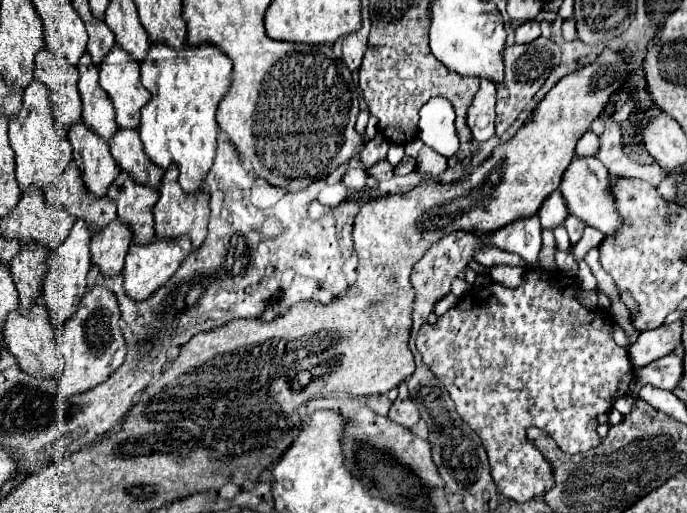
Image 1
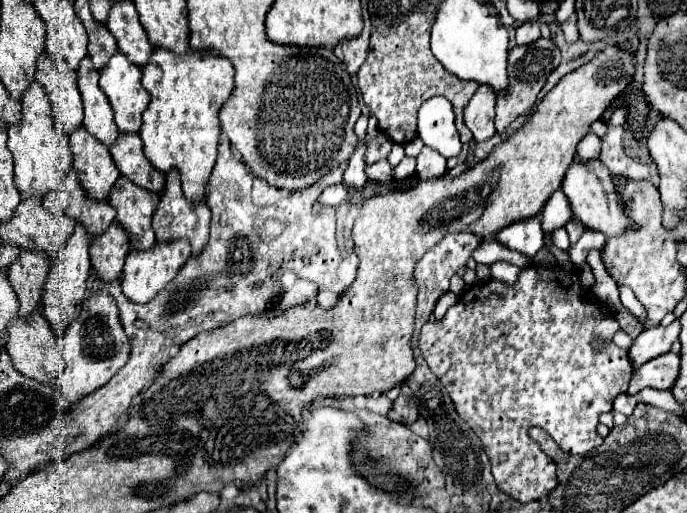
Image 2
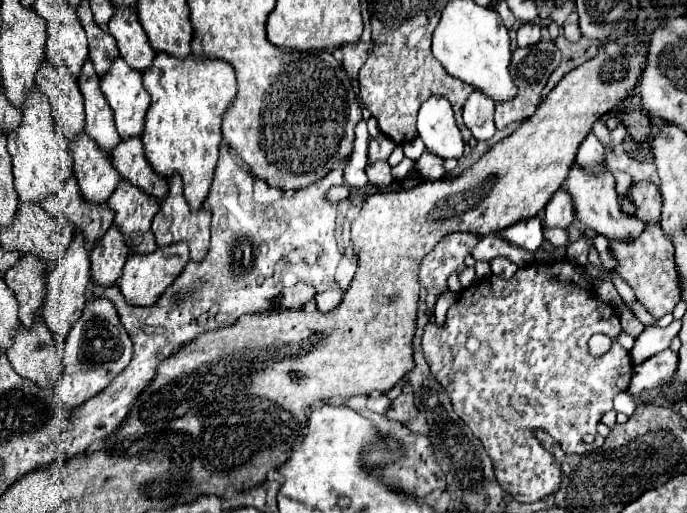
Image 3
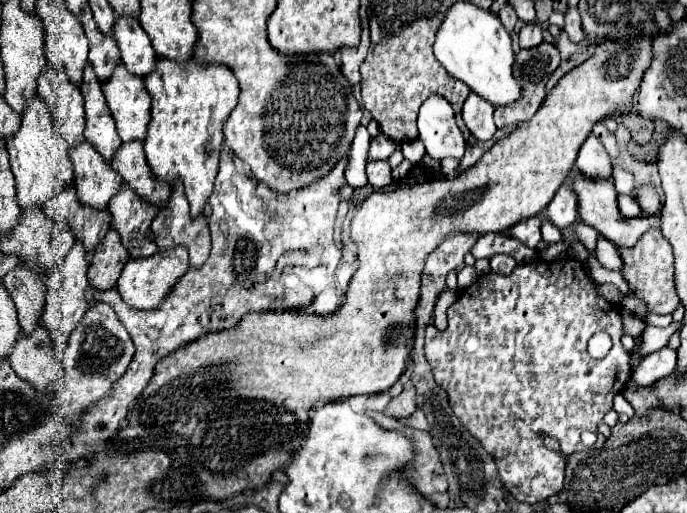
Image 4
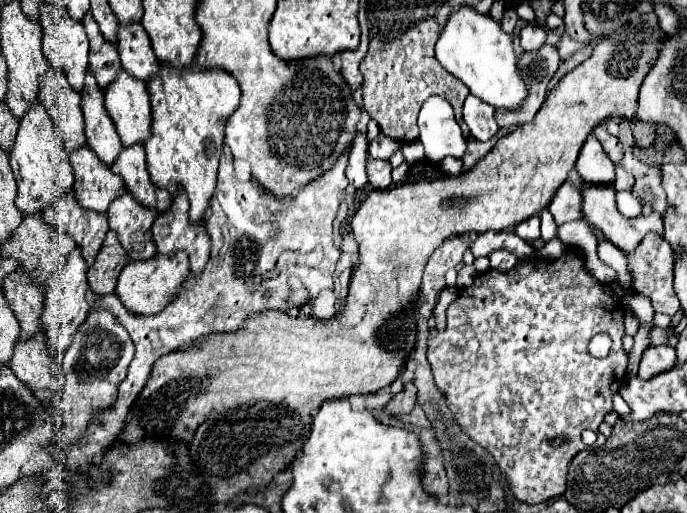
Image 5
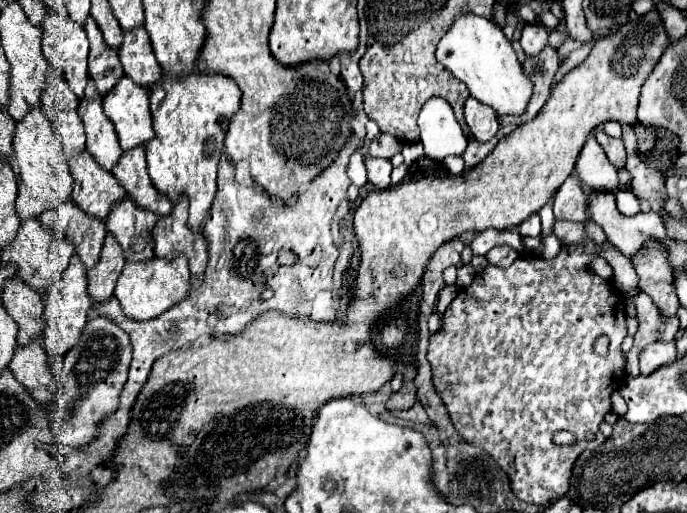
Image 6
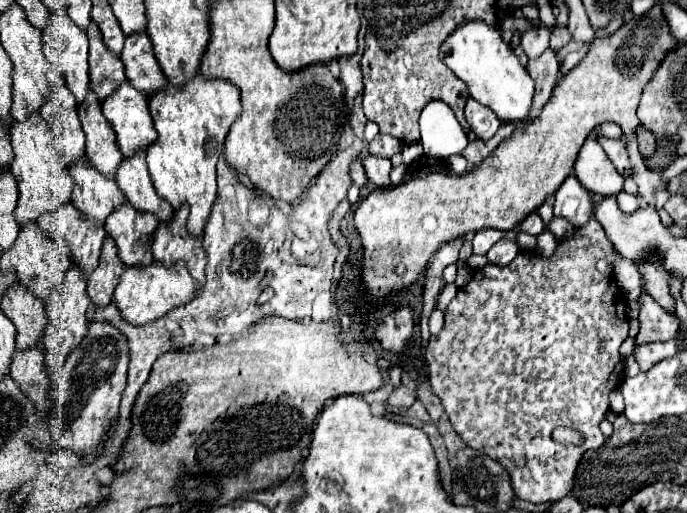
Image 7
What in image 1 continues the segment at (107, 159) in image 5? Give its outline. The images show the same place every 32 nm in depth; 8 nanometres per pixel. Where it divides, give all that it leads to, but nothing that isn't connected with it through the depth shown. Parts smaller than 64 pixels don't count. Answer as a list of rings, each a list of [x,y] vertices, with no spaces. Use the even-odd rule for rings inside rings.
[[[88,52],[78,62],[78,88],[84,102],[82,120],[104,140],[108,140],[116,132],[114,112],[112,112],[112,100],[108,100],[108,94],[100,88],[98,82],[98,68],[92,64]]]

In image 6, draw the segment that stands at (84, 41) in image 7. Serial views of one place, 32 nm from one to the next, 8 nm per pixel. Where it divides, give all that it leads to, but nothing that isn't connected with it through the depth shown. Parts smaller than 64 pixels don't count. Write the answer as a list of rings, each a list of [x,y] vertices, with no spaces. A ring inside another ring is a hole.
[[[46,8],[46,16],[42,20],[42,30],[44,30],[42,52],[44,52],[46,60],[66,76],[70,90],[78,98],[82,98],[84,88],[86,88],[86,78],[88,78],[88,38],[86,38],[84,28],[80,24],[72,22],[68,14]]]

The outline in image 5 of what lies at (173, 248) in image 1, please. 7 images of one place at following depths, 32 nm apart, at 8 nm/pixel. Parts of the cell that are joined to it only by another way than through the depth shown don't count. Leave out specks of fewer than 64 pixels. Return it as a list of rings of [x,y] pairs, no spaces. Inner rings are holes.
[[[178,250],[170,256],[156,254],[150,260],[128,262],[124,266],[124,270],[120,272],[120,278],[116,284],[116,294],[120,296],[122,304],[130,312],[134,312],[134,314],[156,314],[174,298],[174,294],[178,292],[178,288],[180,288],[180,284],[188,272],[190,272],[188,254],[184,250]]]

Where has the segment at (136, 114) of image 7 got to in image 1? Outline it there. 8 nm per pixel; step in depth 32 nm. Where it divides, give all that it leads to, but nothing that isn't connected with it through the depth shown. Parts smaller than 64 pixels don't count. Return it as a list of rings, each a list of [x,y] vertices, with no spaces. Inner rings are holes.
[[[114,44],[104,56],[100,68],[100,86],[108,92],[116,108],[116,124],[120,128],[138,128],[140,110],[150,100],[150,92],[140,82],[140,64]]]

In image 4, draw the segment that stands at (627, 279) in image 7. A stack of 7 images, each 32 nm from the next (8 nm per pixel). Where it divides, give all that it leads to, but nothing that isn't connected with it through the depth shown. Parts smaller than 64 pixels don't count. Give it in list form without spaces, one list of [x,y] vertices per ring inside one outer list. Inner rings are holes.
[[[598,236],[598,240],[596,240],[596,256],[604,268],[614,268],[614,270],[622,268],[622,264],[620,264],[622,260],[620,260],[614,244],[610,240],[606,240],[604,236]]]

